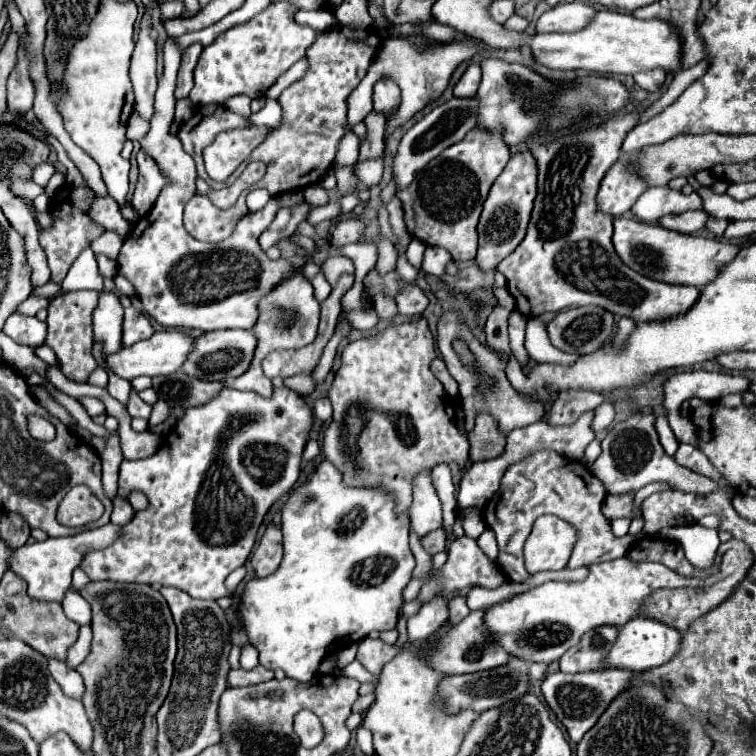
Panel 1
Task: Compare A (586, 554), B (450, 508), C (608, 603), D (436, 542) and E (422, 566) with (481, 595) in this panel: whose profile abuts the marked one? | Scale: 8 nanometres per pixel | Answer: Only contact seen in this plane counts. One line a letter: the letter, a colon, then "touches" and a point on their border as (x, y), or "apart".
A: touches (520, 581)
B: apart
C: touches (539, 585)
D: apart
E: apart

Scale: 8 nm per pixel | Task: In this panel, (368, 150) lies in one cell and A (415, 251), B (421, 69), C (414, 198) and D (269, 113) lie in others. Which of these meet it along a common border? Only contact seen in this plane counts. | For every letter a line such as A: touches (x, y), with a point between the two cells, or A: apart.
A: apart
B: touches (384, 129)
C: apart
D: apart

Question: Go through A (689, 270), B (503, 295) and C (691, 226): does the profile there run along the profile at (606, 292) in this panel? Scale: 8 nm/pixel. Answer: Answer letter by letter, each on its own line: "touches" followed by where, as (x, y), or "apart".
A: touches (638, 271)
B: touches (511, 296)
C: apart

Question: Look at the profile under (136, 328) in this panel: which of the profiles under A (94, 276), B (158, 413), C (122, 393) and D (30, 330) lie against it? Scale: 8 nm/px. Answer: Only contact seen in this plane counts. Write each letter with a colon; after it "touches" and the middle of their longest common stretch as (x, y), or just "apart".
A: apart
B: apart
C: apart
D: apart

